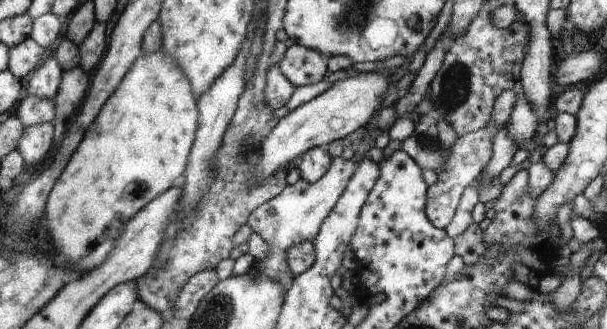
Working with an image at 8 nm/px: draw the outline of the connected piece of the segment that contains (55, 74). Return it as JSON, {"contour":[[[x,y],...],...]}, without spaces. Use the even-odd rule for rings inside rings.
{"contour":[[[56,56],[49,57],[48,62],[32,72],[29,77],[28,95],[47,97],[54,99],[60,92],[60,84],[63,82],[64,69]]]}

